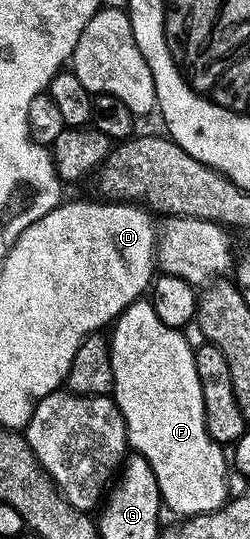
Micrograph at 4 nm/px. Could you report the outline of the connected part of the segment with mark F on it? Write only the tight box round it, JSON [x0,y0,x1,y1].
[108,300,229,516]

